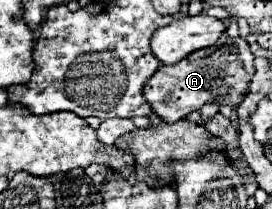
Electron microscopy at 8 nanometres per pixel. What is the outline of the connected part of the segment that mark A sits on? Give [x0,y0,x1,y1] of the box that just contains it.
[143,37,255,123]

